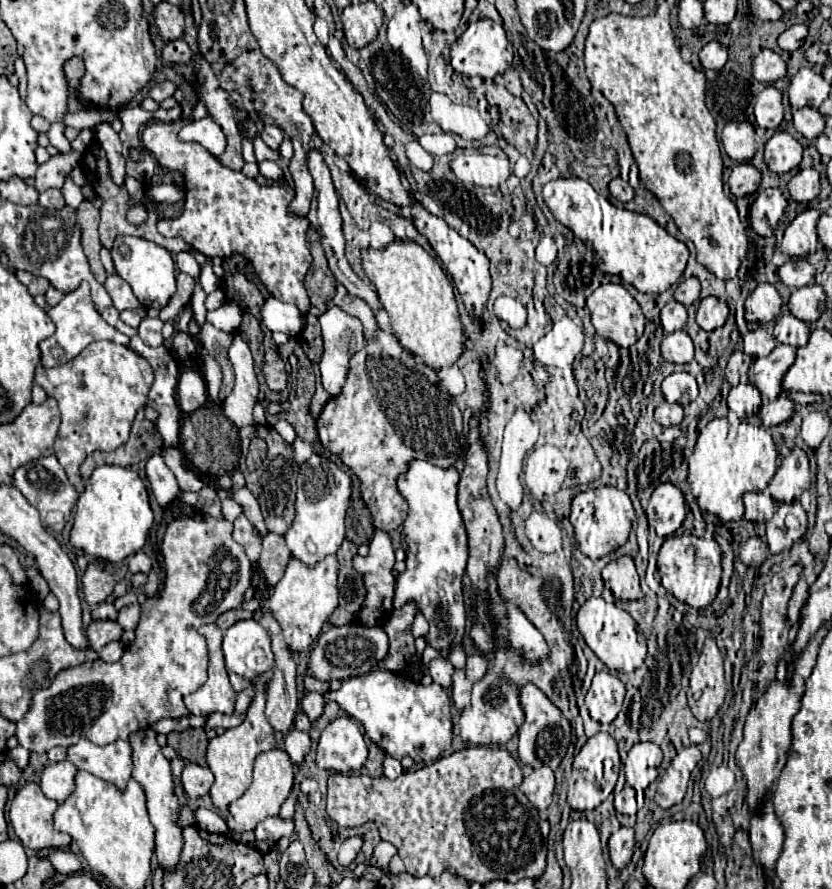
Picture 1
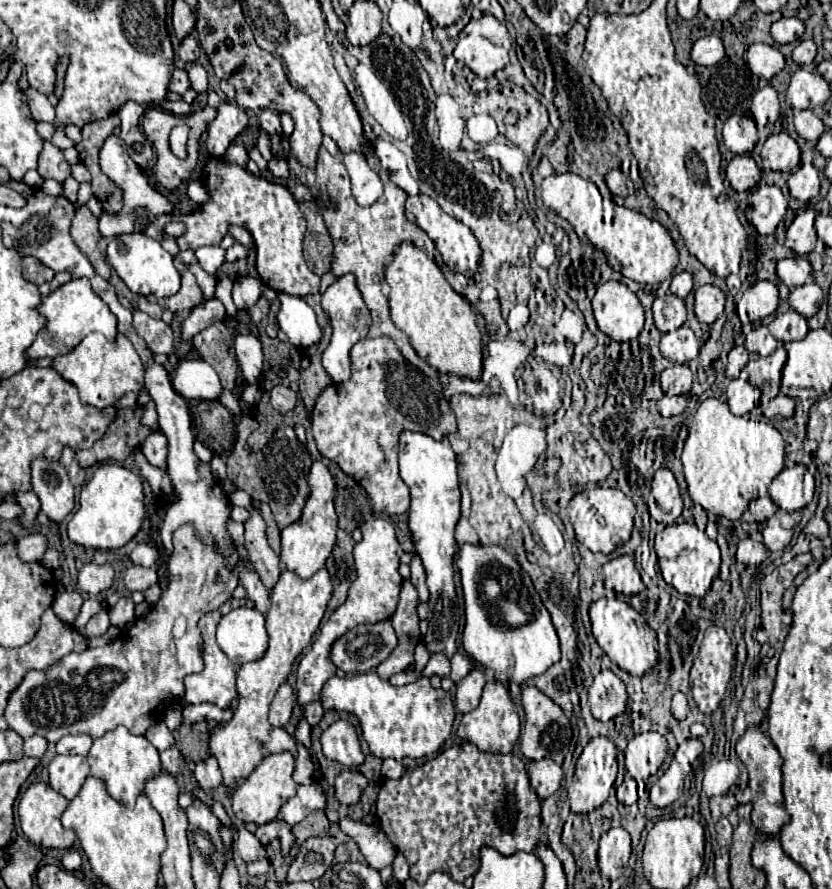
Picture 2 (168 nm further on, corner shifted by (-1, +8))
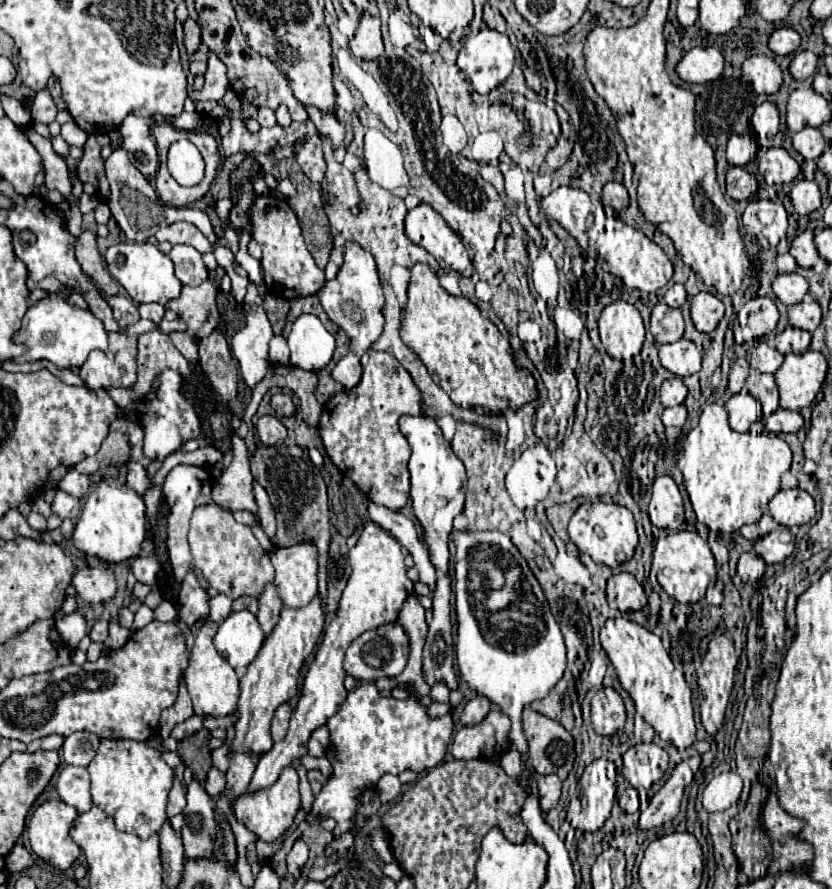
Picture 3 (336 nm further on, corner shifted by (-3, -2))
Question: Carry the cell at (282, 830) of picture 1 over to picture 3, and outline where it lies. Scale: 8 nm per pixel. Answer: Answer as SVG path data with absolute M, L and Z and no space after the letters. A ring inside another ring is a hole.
M370 682L356 686L348 692L338 712L326 722L330 730L330 742L336 752L330 758L334 774L328 784L314 796L308 818L324 820L334 818L338 822L334 834L340 836L356 824L356 794L360 788L374 786L382 774L402 774L404 770L426 772L438 766L448 750L454 730L452 716L430 718L428 708L418 702L416 696L406 700L384 698Z

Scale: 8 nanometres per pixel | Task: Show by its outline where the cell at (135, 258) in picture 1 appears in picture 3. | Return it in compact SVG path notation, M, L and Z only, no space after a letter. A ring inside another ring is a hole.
M114 244L106 252L106 264L110 274L124 286L124 290L130 294L130 298L138 304L142 302L156 302L166 304L172 298L178 298L180 294L180 280L174 276L172 260L162 254L154 244Z

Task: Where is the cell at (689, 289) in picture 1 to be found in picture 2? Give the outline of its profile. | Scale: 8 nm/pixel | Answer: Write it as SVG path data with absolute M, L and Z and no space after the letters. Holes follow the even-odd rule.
M680 272L672 278L672 284L670 284L670 292L676 294L678 298L686 298L688 292L692 290L692 276L688 272Z

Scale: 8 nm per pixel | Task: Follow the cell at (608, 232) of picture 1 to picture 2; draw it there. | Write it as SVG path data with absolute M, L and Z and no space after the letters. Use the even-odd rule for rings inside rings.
M572 172L552 174L542 182L542 202L560 218L568 220L580 240L590 242L598 250L602 250L606 254L608 266L624 274L626 278L640 284L658 284L672 276L678 264L678 250L668 230L660 222L619 205L616 205L619 222L604 222L602 196L596 184L592 184L590 180L584 180Z

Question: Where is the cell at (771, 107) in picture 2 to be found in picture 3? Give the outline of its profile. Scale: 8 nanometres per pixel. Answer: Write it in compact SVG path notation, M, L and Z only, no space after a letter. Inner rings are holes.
M762 102L760 106L756 106L752 118L750 118L750 124L756 132L756 142L758 142L758 148L764 152L772 146L772 138L776 136L778 132L778 110L776 110L776 104L774 102Z

